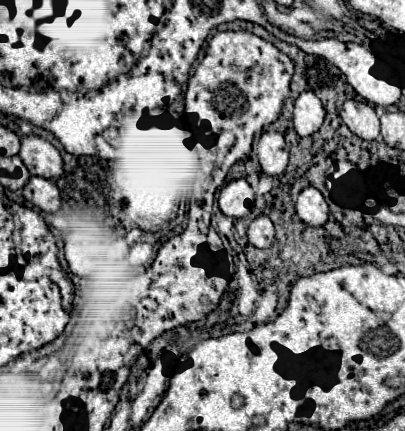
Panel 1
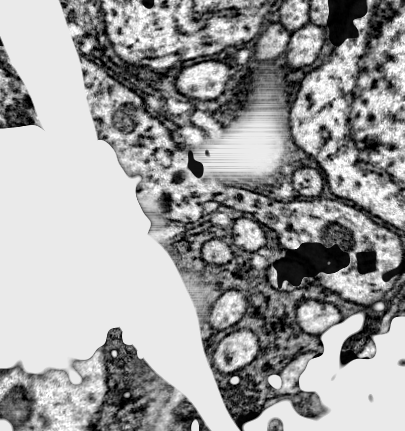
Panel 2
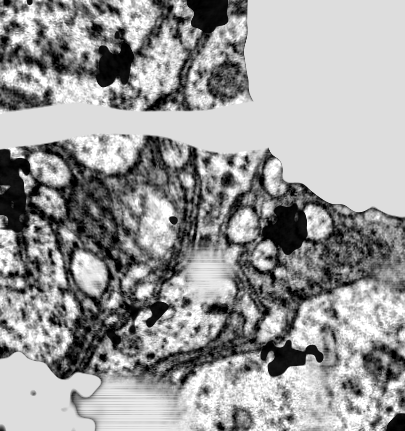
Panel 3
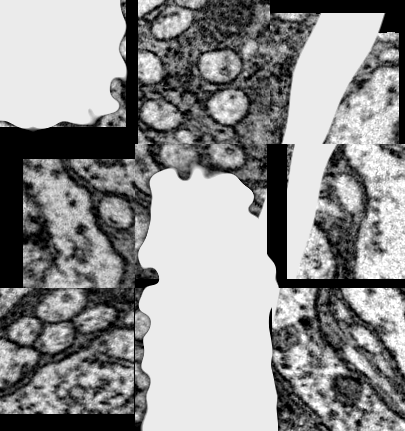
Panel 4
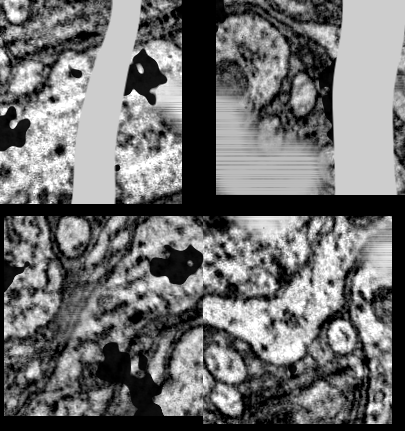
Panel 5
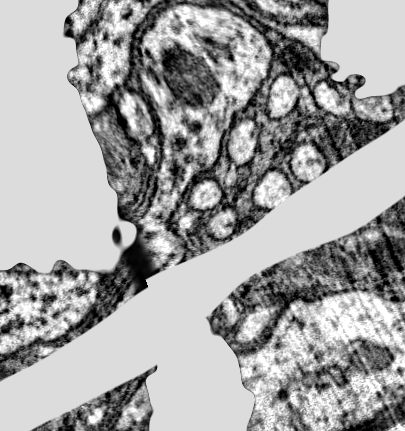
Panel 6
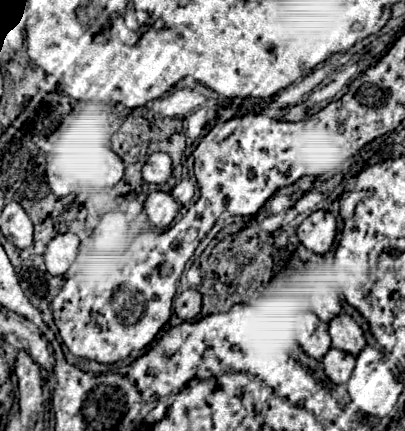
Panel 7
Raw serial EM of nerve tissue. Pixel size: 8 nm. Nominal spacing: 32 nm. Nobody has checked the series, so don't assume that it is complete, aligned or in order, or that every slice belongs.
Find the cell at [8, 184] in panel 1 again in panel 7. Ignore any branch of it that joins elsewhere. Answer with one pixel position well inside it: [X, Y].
[346, 334]

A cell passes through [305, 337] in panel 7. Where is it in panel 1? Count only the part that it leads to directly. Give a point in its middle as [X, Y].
[43, 160]

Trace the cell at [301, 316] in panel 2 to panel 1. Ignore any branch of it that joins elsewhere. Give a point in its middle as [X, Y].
[308, 114]

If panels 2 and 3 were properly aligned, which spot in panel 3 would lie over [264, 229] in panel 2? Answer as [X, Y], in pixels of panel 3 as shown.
[234, 208]

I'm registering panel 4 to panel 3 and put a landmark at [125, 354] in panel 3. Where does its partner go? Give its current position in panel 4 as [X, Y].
[293, 345]

